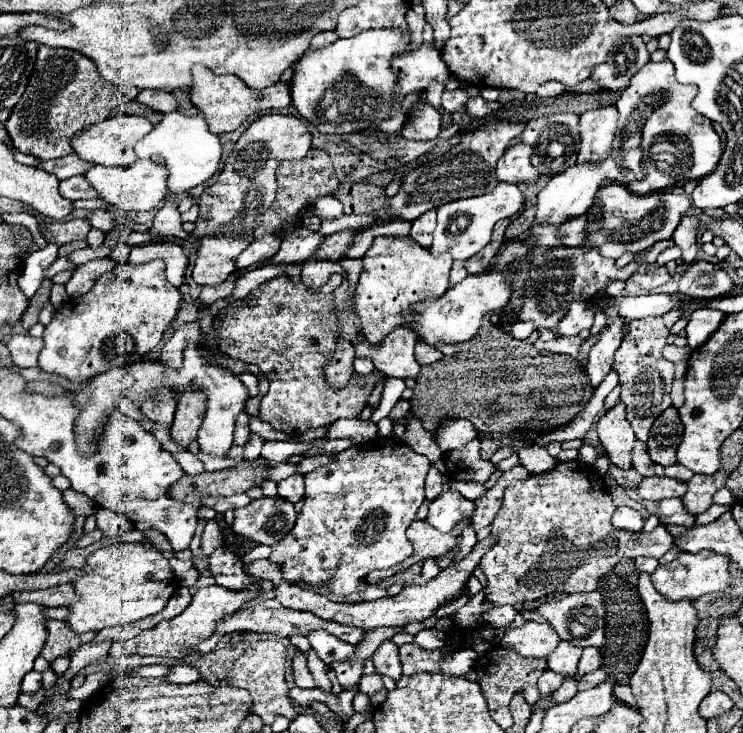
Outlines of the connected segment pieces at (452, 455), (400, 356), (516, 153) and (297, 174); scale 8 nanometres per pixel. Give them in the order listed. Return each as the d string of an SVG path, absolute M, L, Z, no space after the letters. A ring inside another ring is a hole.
M473 439L465 447L455 449L455 451L449 451L449 453L443 455L445 465L447 465L447 477L449 479L485 483L491 477L491 473L495 471L493 469L493 463L481 459L479 445L481 445L481 441Z
M395 327L379 343L379 347L369 345L367 341L355 345L355 355L371 357L375 369L385 373L387 377L397 377L405 381L405 379L415 379L421 371L413 355L413 345L415 345L415 335L407 327Z
M517 143L513 147L509 147L503 157L497 161L497 177L505 183L515 183L521 185L525 183L525 187L535 187L535 183L539 181L541 173L531 165L529 157L531 157L533 149L525 143Z
M311 149L307 153L307 157L299 159L299 161L285 161L283 165L279 165L275 177L277 177L277 197L275 197L273 205L263 213L261 225L255 229L255 239L261 239L269 233L275 233L277 227L287 217L299 215L301 209L309 207L313 199L317 199L321 195L333 195L339 189L339 181L335 177L331 159L323 149Z

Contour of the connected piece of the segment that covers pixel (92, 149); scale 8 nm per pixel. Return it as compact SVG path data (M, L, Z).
M117 115L117 117L109 117L101 123L95 125L87 125L81 129L79 135L71 137L71 147L73 151L85 159L91 161L95 165L105 165L105 167L123 167L123 165L131 165L135 161L135 143L153 129L153 125L145 119L145 117L137 117L137 115Z

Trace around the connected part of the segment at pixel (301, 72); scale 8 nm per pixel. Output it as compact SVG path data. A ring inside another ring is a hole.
M375 29L375 31L363 31L361 35L353 39L339 39L333 45L325 49L307 49L305 57L301 61L295 61L291 65L293 77L289 83L293 107L297 113L307 119L311 125L315 125L321 133L343 133L343 123L335 125L325 121L325 117L319 117L317 105L323 99L325 91L331 89L337 81L343 77L359 81L361 87L367 87L369 93L377 93L377 101L391 99L391 91L395 87L395 75L391 71L391 55L401 53L407 47L407 41L411 39L411 33L403 33L401 29Z

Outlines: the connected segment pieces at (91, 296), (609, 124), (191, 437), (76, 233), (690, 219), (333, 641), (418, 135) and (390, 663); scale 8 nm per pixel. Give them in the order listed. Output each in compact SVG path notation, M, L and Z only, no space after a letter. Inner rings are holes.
M163 261L143 265L115 265L103 273L93 289L63 305L45 327L45 347L39 355L39 367L69 381L81 383L103 371L141 361L159 345L165 329L175 319L181 293L165 277Z
M601 107L593 111L585 111L579 121L581 131L581 149L577 163L589 161L603 161L613 147L617 129L617 109L615 107Z
M183 393L177 411L175 421L171 427L171 439L181 445L183 449L189 449L189 445L197 439L197 431L201 427L205 413L205 395L203 393Z
M69 219L69 221L49 221L41 223L41 235L47 241L57 245L65 245L77 239L87 239L91 225L87 219Z
M685 215L685 217L681 217L681 221L673 233L673 241L681 247L685 263L695 261L695 255L697 255L697 227L699 227L697 223L699 223L699 217Z
M313 631L307 637L309 637L311 647L321 657L321 661L325 661L325 665L331 665L333 661L345 661L345 659L355 655L355 647L353 645L343 643L337 637L325 633L325 631Z
M423 105L405 123L401 135L413 141L429 141L429 139L437 139L439 131L441 131L441 113L431 105Z
M383 641L373 655L373 665L377 673L389 675L391 679L401 677L401 661L399 661L399 647L393 641Z

